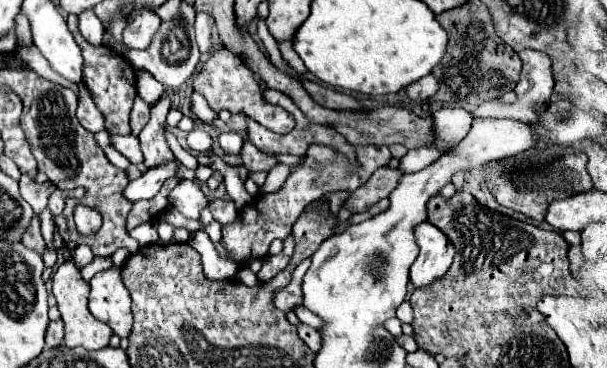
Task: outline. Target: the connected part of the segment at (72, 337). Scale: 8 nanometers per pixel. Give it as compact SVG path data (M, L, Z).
M66 261L66 263L62 263L58 267L58 271L54 273L54 279L52 279L52 291L54 291L54 297L58 301L58 309L62 313L62 321L66 325L64 345L68 345L68 347L84 347L84 349L90 349L90 351L98 351L98 349L108 347L110 337L114 335L114 331L106 323L94 319L92 313L88 311L90 287L80 277L80 271L76 269L76 265L72 261Z

